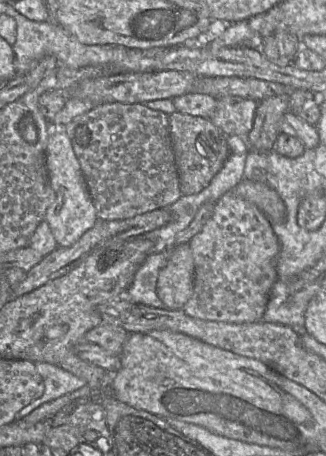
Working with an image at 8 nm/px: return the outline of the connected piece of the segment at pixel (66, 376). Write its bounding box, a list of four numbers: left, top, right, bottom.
[18,362,86,418]

